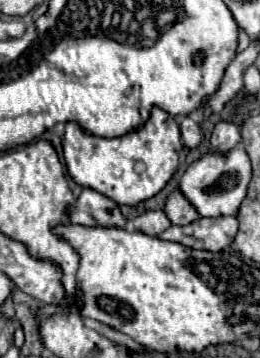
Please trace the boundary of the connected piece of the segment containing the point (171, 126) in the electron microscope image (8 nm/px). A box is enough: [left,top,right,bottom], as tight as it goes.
[63,109,183,207]

